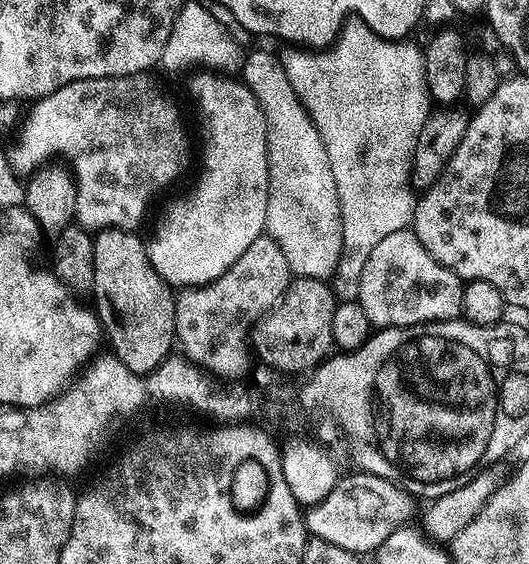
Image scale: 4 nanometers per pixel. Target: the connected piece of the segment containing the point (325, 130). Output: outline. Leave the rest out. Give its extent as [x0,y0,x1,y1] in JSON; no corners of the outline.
[281,20,433,302]

